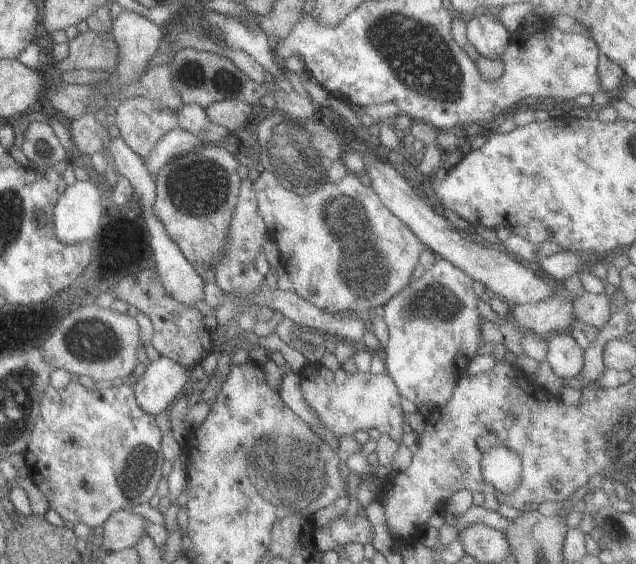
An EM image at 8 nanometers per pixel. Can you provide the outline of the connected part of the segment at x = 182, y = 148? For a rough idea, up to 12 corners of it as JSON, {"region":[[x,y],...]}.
{"region":[[179,127],[169,131],[143,163],[155,175],[171,159],[204,144]]}

